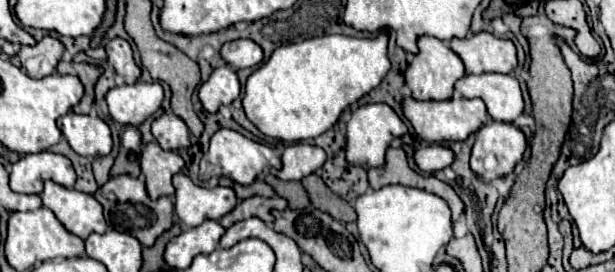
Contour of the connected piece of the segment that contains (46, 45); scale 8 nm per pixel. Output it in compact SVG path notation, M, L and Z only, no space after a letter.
M44 37L42 41L38 41L34 47L28 47L24 45L20 51L18 51L18 57L20 57L20 63L22 63L22 69L34 77L34 79L40 79L40 77L46 77L46 75L52 75L56 71L56 65L58 61L62 59L62 53L64 53L64 45L54 39L54 37Z

